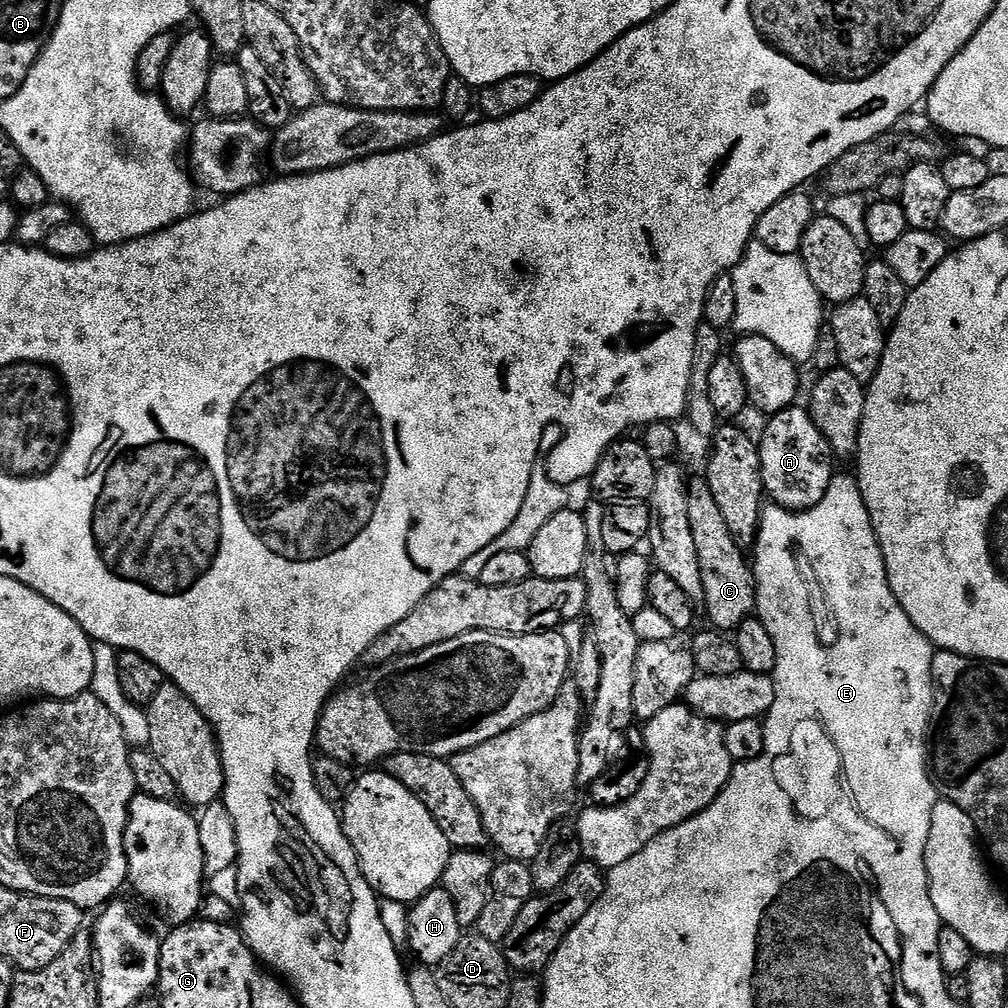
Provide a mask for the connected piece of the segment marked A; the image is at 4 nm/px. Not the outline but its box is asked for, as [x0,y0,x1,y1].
[758,406,838,512]

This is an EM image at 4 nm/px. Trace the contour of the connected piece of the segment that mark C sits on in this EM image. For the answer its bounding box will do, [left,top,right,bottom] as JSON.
[688,479,756,630]

